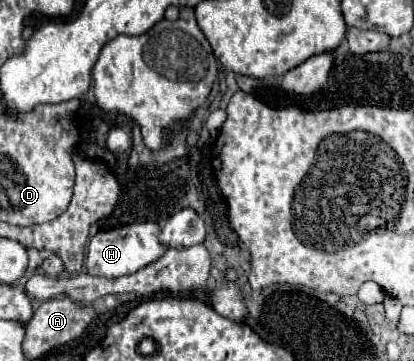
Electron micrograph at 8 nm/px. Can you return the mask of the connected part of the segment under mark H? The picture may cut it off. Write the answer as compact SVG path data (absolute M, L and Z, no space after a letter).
M132 223L114 231L102 231L98 233L86 253L86 267L90 275L100 277L120 277L140 271L142 267L154 263L166 249L158 243L158 231L160 227L156 223Z

